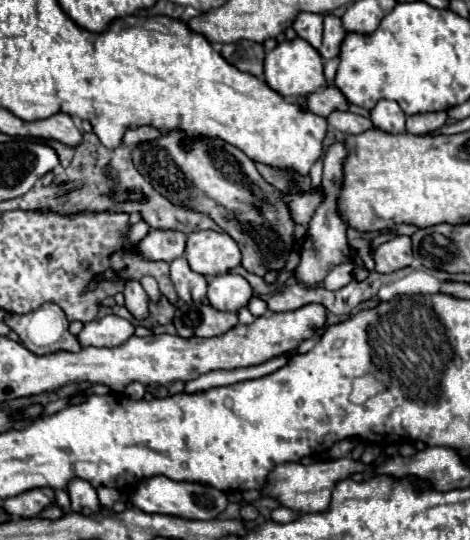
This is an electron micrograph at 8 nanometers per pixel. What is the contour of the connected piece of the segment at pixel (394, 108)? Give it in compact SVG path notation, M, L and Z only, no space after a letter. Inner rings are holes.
M380 100L372 112L370 112L370 120L376 128L390 132L390 134L404 134L404 122L406 122L406 114L400 110L400 106L394 100Z

